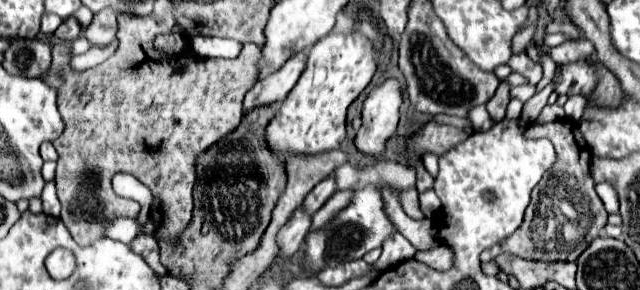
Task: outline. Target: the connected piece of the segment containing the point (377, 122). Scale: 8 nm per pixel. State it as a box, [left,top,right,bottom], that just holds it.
[355,80,401,158]

